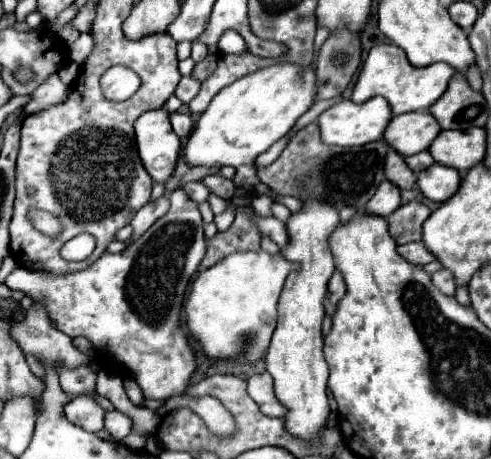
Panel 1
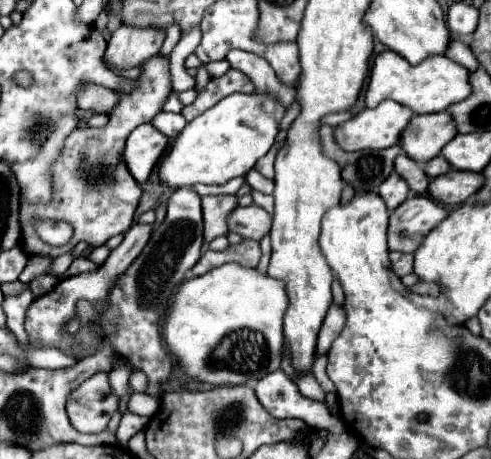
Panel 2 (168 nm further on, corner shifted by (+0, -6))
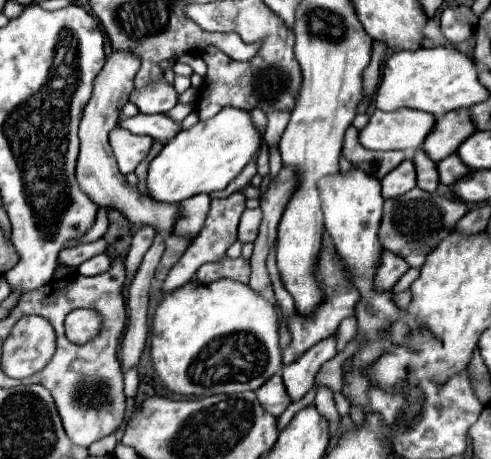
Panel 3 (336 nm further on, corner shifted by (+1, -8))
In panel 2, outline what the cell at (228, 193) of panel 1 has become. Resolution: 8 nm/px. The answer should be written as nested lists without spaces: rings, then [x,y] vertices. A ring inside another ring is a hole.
[[[205,196],[203,198],[203,220],[205,220],[205,244],[203,252],[207,250],[207,244],[217,236],[227,236],[227,216],[237,208],[237,196]]]

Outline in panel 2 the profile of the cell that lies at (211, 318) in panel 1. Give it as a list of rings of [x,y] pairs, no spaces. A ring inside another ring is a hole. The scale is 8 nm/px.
[[[225,264],[213,268],[209,274],[185,280],[167,310],[163,322],[163,338],[169,352],[177,358],[179,368],[193,380],[213,386],[239,386],[249,380],[261,380],[263,376],[279,370],[283,354],[283,314],[287,310],[285,286],[275,278],[263,276],[257,270],[249,270],[237,264]]]

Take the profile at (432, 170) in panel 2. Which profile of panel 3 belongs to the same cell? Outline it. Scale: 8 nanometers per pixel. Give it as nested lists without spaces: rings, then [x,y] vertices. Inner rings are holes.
[[[450,154],[444,160],[440,160],[436,164],[436,168],[440,172],[440,182],[446,184],[446,186],[450,186],[452,182],[456,182],[458,178],[462,178],[462,176],[468,174],[468,168],[460,162],[460,158],[456,154]]]

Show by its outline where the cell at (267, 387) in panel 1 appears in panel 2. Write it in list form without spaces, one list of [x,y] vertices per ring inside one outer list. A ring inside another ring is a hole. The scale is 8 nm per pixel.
[[[281,370],[261,378],[255,386],[255,392],[265,410],[275,418],[299,418],[311,428],[329,430],[335,434],[341,434],[345,430],[341,418],[331,416],[329,408],[323,402],[305,398],[299,392],[297,384],[291,382]]]

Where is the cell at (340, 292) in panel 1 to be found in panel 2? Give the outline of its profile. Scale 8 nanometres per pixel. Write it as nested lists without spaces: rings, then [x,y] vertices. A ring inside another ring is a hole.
[[[331,304],[325,320],[323,320],[323,326],[319,330],[319,338],[317,338],[317,348],[315,348],[315,356],[321,356],[321,354],[327,354],[333,340],[341,334],[345,326],[345,310]]]

